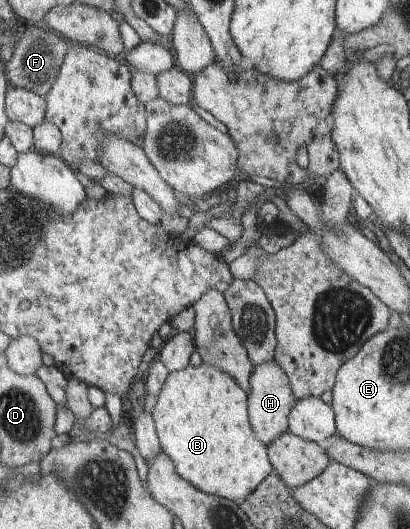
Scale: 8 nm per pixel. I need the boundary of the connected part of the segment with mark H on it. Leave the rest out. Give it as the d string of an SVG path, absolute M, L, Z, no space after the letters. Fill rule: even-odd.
M270 361L264 365L258 365L251 374L251 391L249 392L249 415L252 428L256 436L266 446L270 446L281 434L289 430L289 418L292 410L299 401L294 394L291 378L278 364L278 361Z

